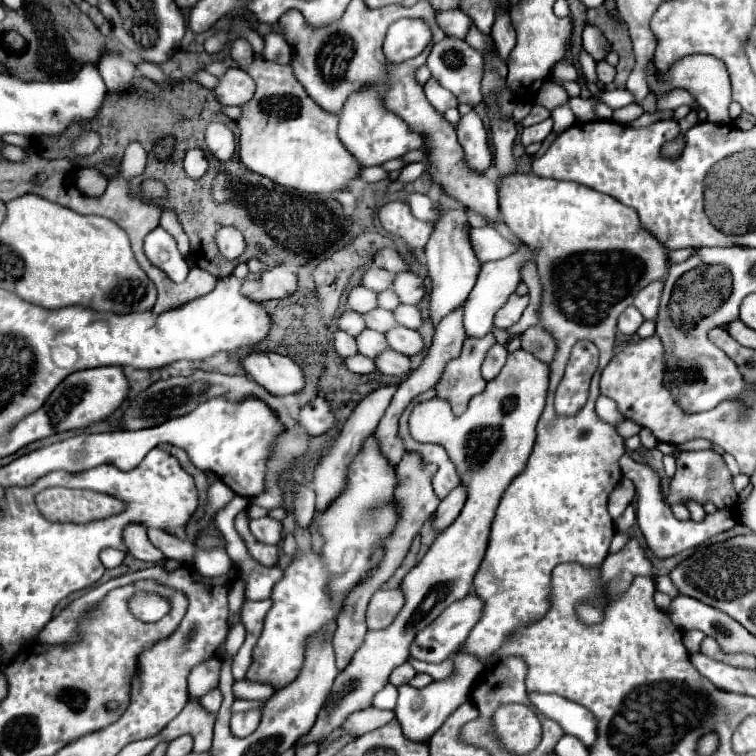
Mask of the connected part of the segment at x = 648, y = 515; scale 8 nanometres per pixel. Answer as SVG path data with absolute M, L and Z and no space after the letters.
M624 455L620 459L620 469L622 469L622 475L626 479L630 479L636 487L636 503L638 503L638 509L636 509L636 519L638 519L638 525L646 537L646 543L648 547L658 555L658 557L670 557L670 555L676 555L684 549L692 549L692 547L698 547L702 545L704 541L708 541L710 537L722 533L722 531L728 531L736 525L736 517L732 511L714 511L710 515L706 515L702 521L678 521L670 507L666 507L664 503L664 495L662 495L662 483L660 483L660 477L658 473L650 467L650 465L644 465L644 463L638 463L634 461L630 455Z

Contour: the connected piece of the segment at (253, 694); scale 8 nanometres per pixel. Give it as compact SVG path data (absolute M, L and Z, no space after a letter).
M250 679L236 681L232 690L235 699L250 699L250 701L268 701L276 693L276 689L270 683L258 683Z

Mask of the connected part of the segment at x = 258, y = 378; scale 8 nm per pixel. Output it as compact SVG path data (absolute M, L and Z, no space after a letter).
M256 351L240 357L244 373L272 395L296 393L304 387L304 375L300 367L284 355Z

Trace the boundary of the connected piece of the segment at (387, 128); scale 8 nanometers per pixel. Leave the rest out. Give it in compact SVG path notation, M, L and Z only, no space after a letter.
M382 85L370 87L370 91L358 91L346 101L340 113L338 139L344 143L344 147L354 155L354 159L362 167L382 165L384 161L402 157L404 153L422 147L422 137L408 131L402 119L398 119L396 115L390 115L390 111L382 107L382 95L384 95Z

